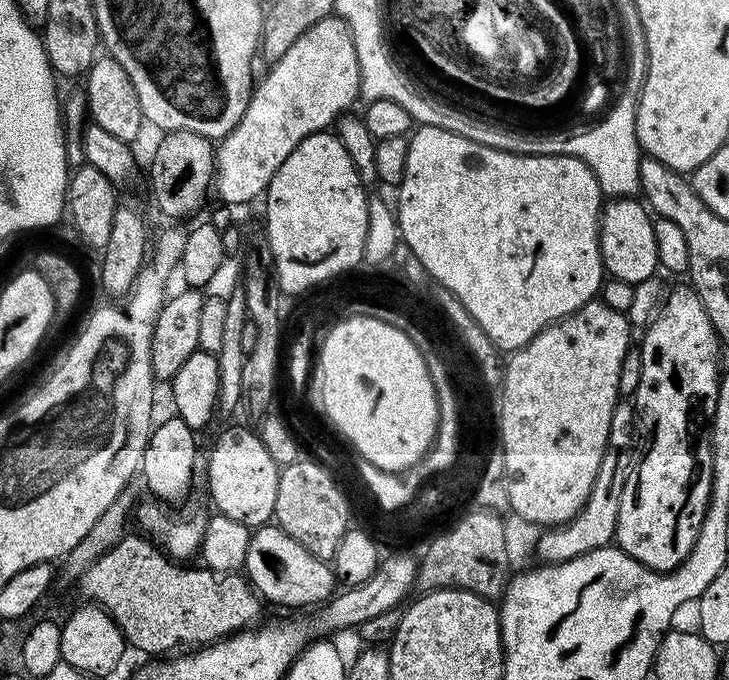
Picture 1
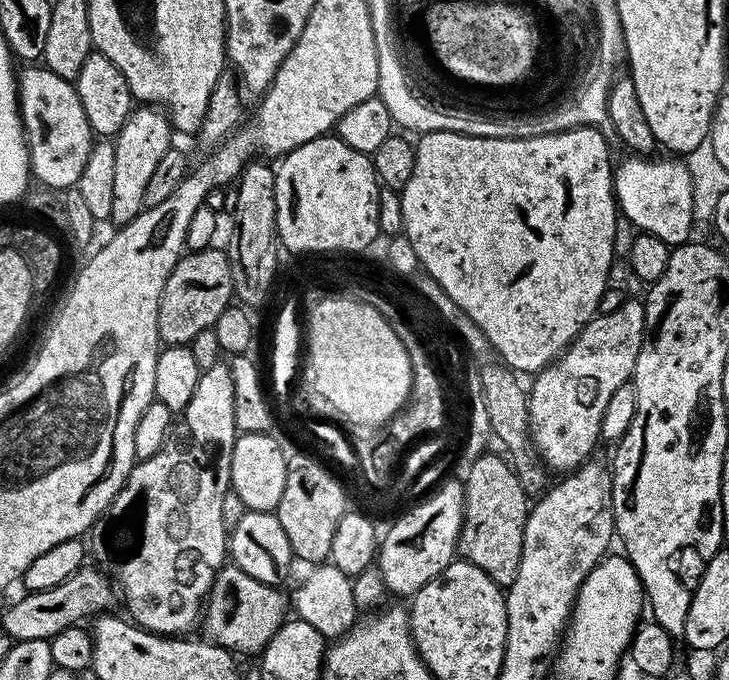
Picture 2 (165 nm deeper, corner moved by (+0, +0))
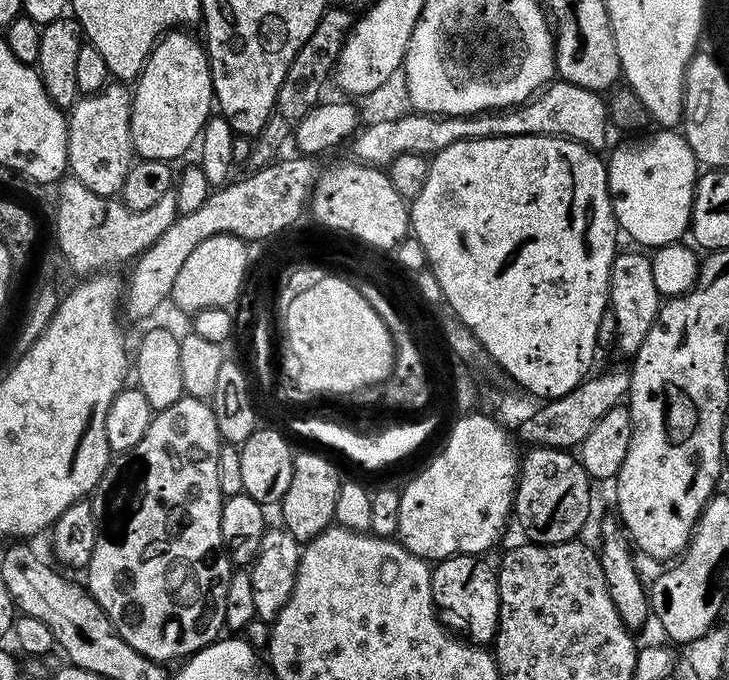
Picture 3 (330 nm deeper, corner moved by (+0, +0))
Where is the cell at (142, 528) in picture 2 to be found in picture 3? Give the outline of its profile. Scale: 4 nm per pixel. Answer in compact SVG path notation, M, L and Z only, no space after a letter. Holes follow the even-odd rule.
M184 396L174 406L166 406L166 410L156 412L152 417L146 434L142 434L142 442L128 452L113 455L108 461L108 469L102 474L99 484L96 485L94 495L91 497L92 509L96 515L98 538L94 538L94 554L90 554L90 562L86 569L86 587L90 595L102 606L106 618L114 626L114 630L138 654L147 660L169 662L168 660L183 661L202 650L207 644L221 639L226 625L226 590L234 571L234 565L228 558L228 550L222 538L222 506L226 497L218 490L218 454L222 447L218 418L214 418L211 403L199 400L193 396Z

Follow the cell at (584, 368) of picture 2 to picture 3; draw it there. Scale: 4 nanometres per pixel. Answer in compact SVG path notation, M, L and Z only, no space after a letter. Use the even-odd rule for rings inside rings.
M617 251L610 266L610 278L608 279L610 311L614 314L616 323L615 347L621 348L628 358L635 357L642 342L646 342L646 334L650 334L650 326L654 326L662 303L658 286L654 286L651 255L643 256L643 251L636 251L638 252Z

